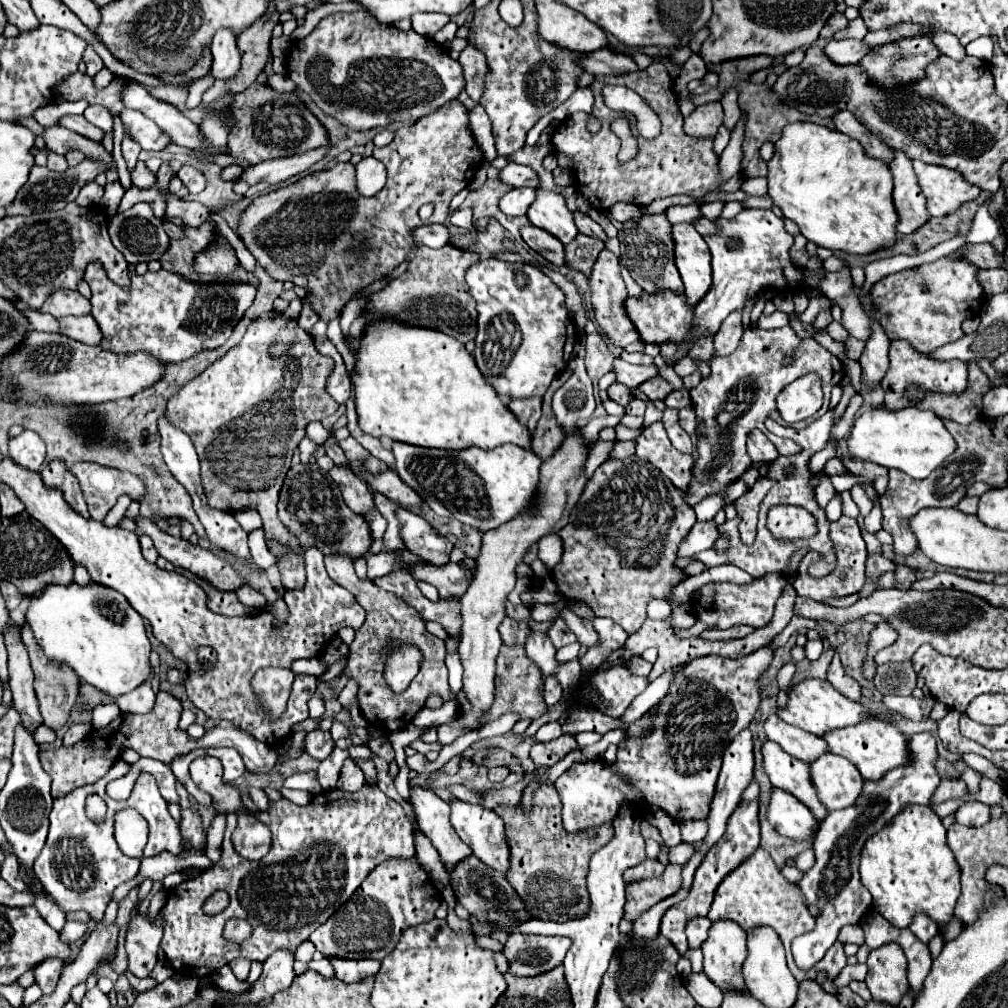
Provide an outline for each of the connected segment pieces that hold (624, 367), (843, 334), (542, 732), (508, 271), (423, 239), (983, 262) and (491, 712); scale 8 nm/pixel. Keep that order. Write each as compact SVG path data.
M617 357L613 361L613 369L611 369L617 377L617 383L623 383L627 387L639 387L639 383L651 379L657 375L657 367L649 365L649 367L641 367L641 365L631 365L627 361L623 361L621 357Z
M833 321L826 331L835 341L847 341L849 339L849 331L845 331L845 327L841 327L839 322Z
M555 721L555 723L545 723L545 725L541 725L541 729L537 731L537 735L535 735L535 741L551 741L551 739L555 739L555 737L559 737L559 735L563 735L563 731L561 731L561 725Z
M495 257L475 263L467 271L467 285L477 301L477 311L479 311L477 319L479 331L475 337L473 357L477 361L481 375L497 391L499 397L505 399L543 397L553 377L563 369L567 369L577 339L575 323L571 323L569 311L565 307L565 293L539 267L529 263L501 261Z
M423 225L415 229L415 241L419 245L427 245L439 249L449 241L449 227L447 225Z
M991 243L967 245L963 249L963 255L979 269L991 269L991 267L1003 267L1005 265L1005 255L999 253L997 249L993 249Z
M501 647L499 657L497 657L497 675L495 675L495 701L491 709L487 709L481 715L481 725L491 723L493 719L505 715L505 713L515 713L519 719L539 719L541 715L547 713L547 705L543 701L543 677L539 675L539 669L527 659L523 647Z

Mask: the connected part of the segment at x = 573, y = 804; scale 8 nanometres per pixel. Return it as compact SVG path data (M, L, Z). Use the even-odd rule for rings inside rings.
M765 645L763 649L757 649L751 655L743 655L739 659L707 655L683 665L683 669L671 681L671 687L663 697L663 703L659 701L655 715L651 715L651 729L647 733L643 733L641 737L629 737L623 743L619 743L617 759L613 763L607 763L603 759L573 763L555 781L555 789L559 791L563 803L565 831L575 833L603 823L613 823L619 807L626 803L635 803L639 807L659 807L677 821L705 819L709 803L715 793L715 783L721 769L721 755L727 749L727 745L735 739L735 735L749 727L761 699L757 681L761 673L768 669L774 653L775 649Z

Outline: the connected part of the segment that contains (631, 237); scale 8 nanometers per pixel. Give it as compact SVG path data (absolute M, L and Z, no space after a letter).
M665 213L661 215L641 215L635 219L629 219L623 223L623 229L619 231L621 241L621 261L637 281L637 285L647 291L655 293L659 289L671 289L671 291L683 291L683 281L679 277L679 271L675 267L675 255L673 255L673 243L671 243L671 223L667 221Z

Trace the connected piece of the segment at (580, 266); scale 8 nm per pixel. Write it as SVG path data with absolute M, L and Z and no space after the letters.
M579 233L569 245L565 245L565 255L567 255L567 265L575 267L577 271L585 273L589 277L591 265L597 259L599 251L605 247L605 243L601 239L589 237Z

